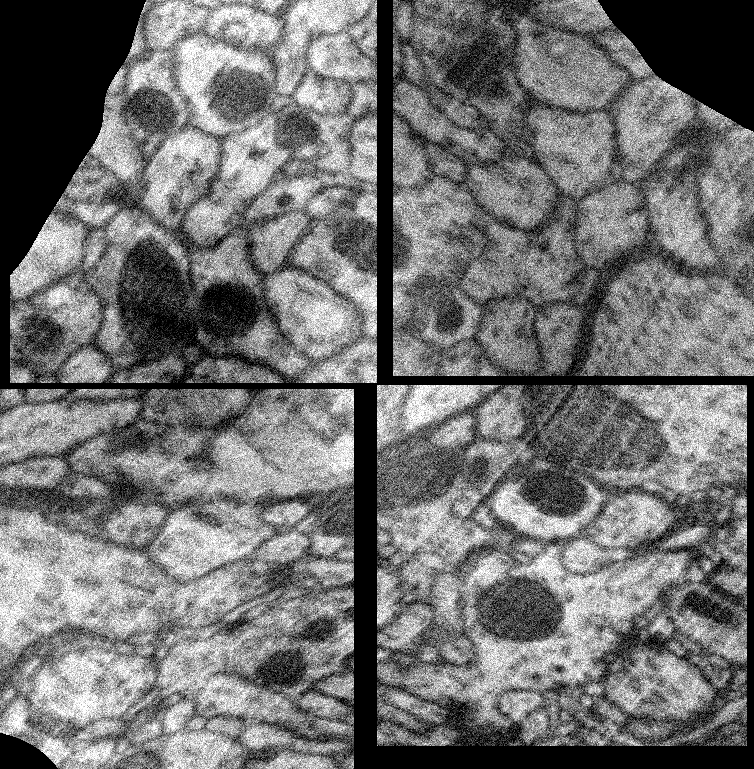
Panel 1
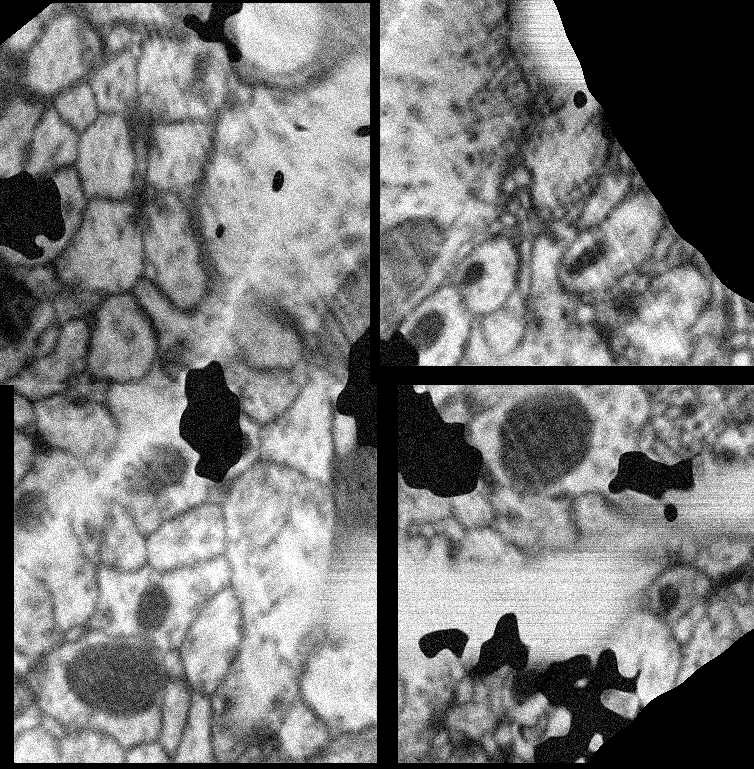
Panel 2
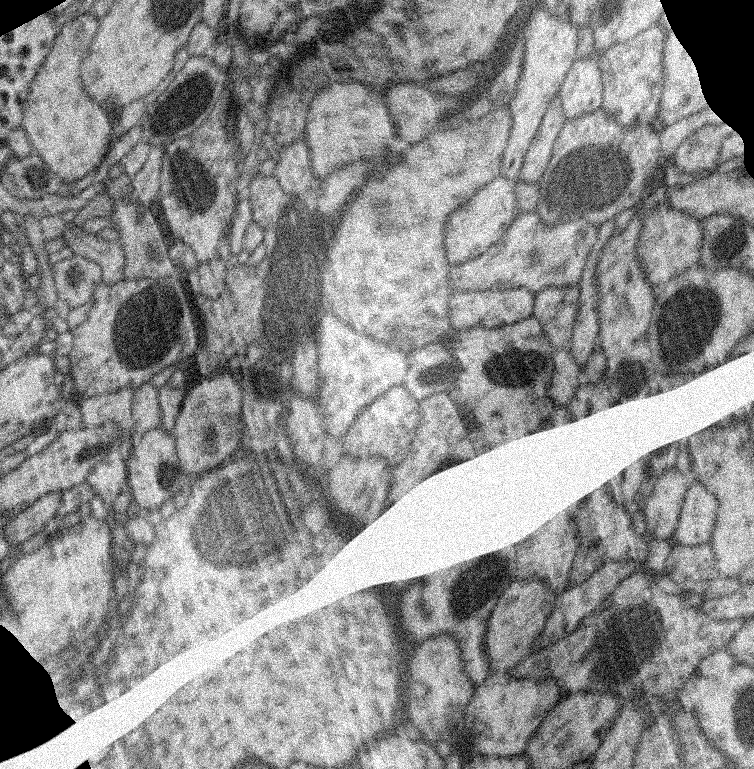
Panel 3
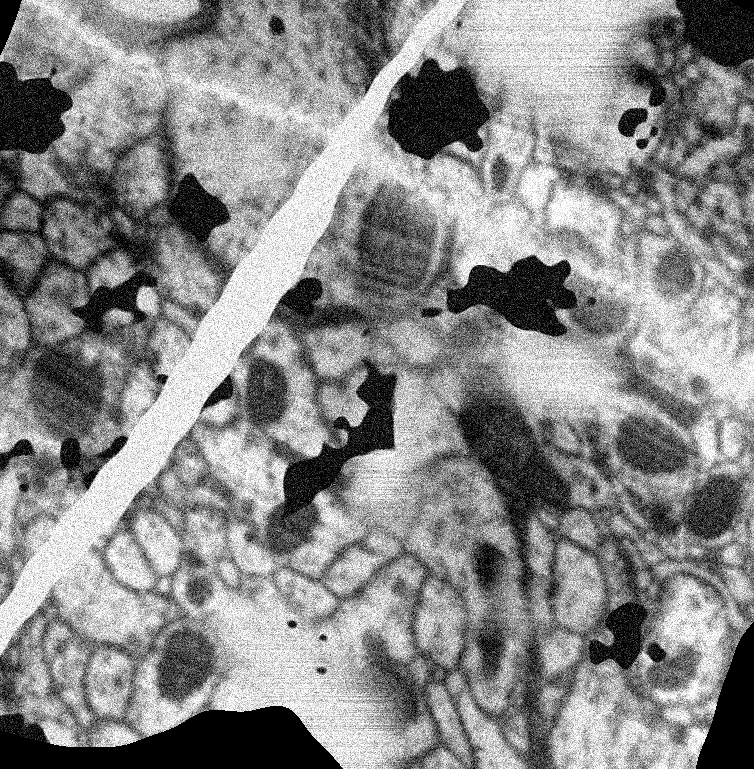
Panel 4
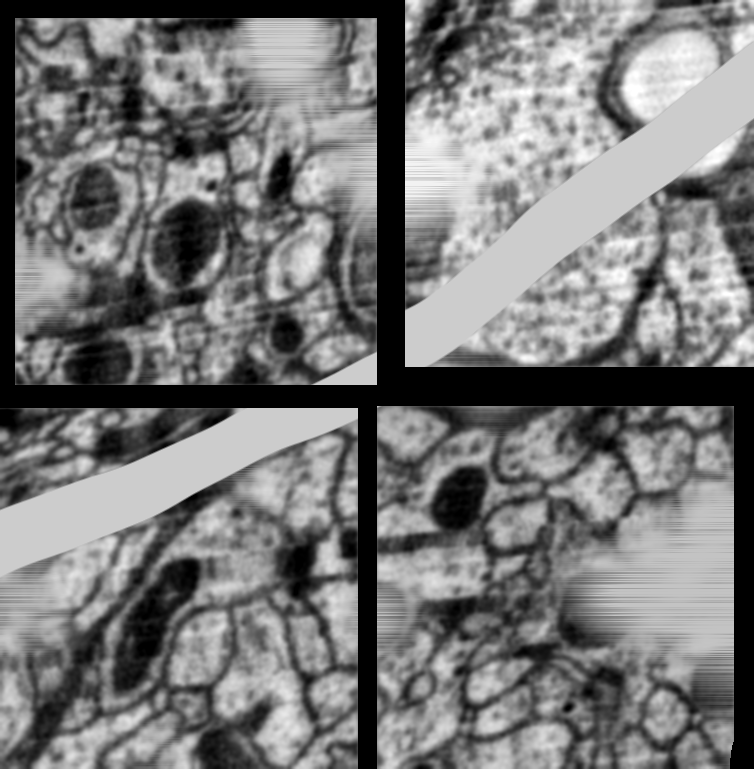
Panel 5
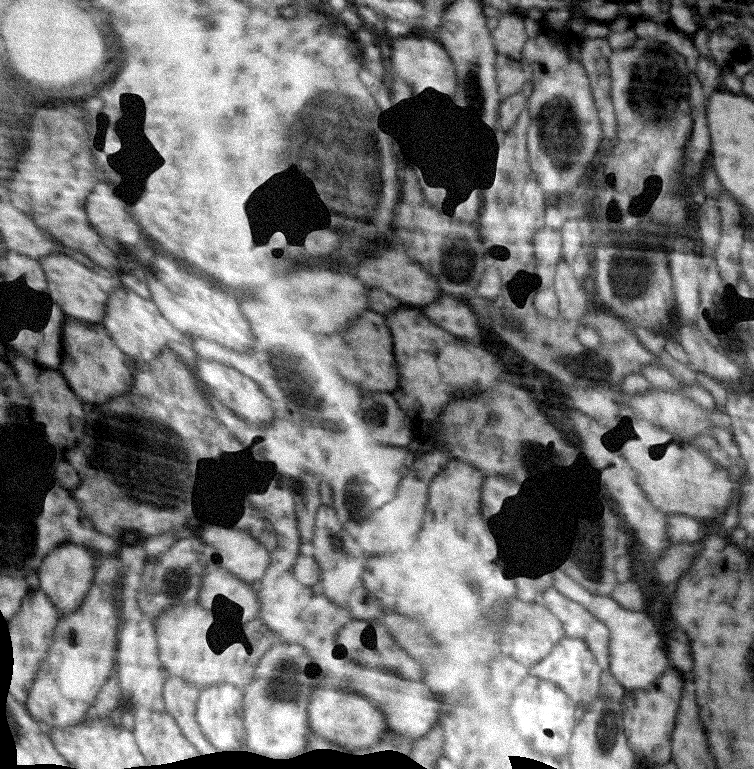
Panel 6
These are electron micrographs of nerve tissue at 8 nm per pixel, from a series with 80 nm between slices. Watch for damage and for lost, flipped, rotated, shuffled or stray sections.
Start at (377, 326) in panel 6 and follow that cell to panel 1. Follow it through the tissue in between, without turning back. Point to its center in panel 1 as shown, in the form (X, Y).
(507, 333)

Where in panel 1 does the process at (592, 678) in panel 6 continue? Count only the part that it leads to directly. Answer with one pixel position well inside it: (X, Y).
(85, 372)

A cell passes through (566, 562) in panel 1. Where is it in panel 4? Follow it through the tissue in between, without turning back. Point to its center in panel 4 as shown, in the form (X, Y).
(513, 218)

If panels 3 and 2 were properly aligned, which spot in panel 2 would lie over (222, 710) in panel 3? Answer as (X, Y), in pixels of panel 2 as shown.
(388, 102)

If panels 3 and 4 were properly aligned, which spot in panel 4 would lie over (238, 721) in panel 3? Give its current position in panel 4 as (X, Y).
(249, 46)

